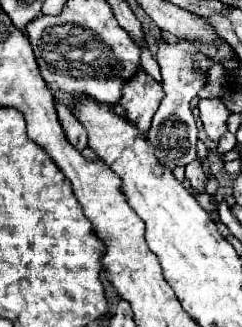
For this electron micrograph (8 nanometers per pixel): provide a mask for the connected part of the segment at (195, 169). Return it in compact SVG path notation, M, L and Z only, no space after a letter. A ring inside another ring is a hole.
M196 157L190 165L186 165L186 179L192 183L192 187L196 191L204 191L204 181L206 181L206 175L202 171L202 165L200 165L200 159Z

